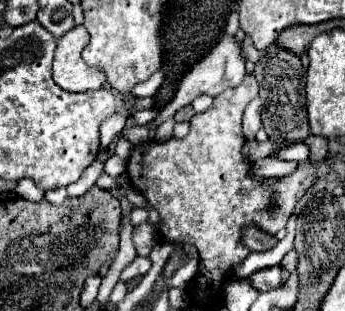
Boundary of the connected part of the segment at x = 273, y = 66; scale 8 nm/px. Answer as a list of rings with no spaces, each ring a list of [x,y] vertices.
[[[273,42],[273,44],[267,46],[267,48],[263,48],[263,50],[261,50],[261,56],[263,56],[263,58],[259,58],[259,62],[255,62],[255,72],[253,72],[253,76],[255,76],[257,82],[259,82],[259,96],[261,96],[261,100],[265,102],[265,104],[263,104],[263,112],[261,112],[261,122],[263,122],[263,128],[265,128],[265,132],[267,132],[269,140],[277,144],[277,152],[275,152],[275,156],[277,156],[279,150],[287,148],[287,144],[291,144],[291,142],[305,142],[305,140],[309,138],[309,134],[311,134],[311,132],[309,132],[309,122],[307,122],[307,104],[305,104],[305,80],[307,80],[307,70],[303,68],[301,58],[299,58],[295,52],[285,50],[285,48],[279,46],[277,42]]]

